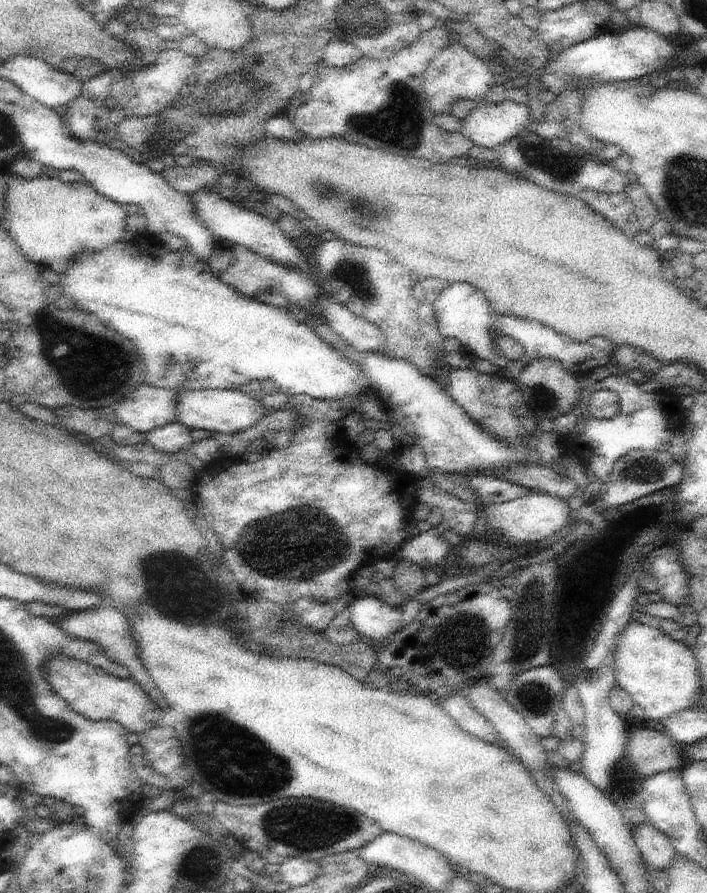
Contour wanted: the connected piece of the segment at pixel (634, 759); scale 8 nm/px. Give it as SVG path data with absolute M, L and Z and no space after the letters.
M636 722L630 727L627 757L644 778L680 767L678 744L661 727Z

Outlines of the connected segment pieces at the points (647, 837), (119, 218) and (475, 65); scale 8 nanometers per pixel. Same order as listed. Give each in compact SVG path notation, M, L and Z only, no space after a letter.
M646 822L633 828L633 835L650 869L669 871L679 855L670 839L652 823Z
M14 173L2 176L6 188L1 224L22 254L40 268L60 274L80 251L101 251L123 239L126 209L100 194L84 178L72 184L49 174L33 179Z
M454 40L434 57L425 70L422 79L428 104L435 114L451 114L453 106L460 99L482 102L489 98L489 90L494 85L494 74L490 67L477 55L472 54L460 41Z

